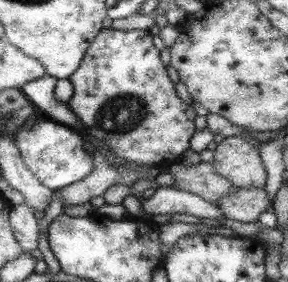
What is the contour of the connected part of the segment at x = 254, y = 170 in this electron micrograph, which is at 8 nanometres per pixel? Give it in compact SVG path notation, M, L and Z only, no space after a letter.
M228 136L216 144L210 163L234 188L264 188L266 172L256 148L240 136Z

